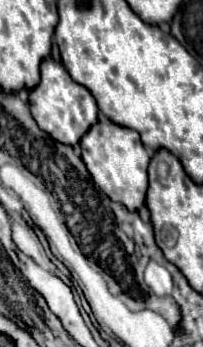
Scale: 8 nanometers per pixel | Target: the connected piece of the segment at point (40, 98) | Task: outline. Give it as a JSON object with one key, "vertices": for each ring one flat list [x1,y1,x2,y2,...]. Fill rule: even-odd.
{"vertices":[[46,57,42,61,40,73,42,73,42,79,30,91,30,97,28,97,32,117,36,119,38,127,42,127,42,131,50,133,56,141,68,143,68,145,78,143,80,137,90,129,90,125,96,123,98,107,96,107,96,101,94,101,92,93,84,85,76,83,68,75,68,71,64,69,64,65,56,63,52,57]]}

